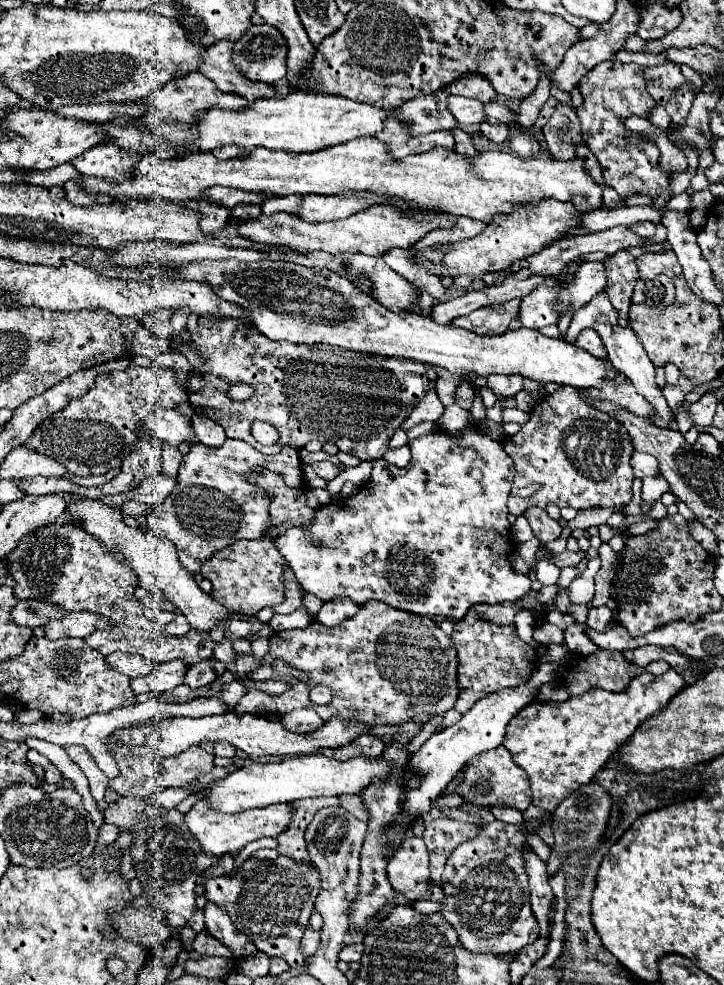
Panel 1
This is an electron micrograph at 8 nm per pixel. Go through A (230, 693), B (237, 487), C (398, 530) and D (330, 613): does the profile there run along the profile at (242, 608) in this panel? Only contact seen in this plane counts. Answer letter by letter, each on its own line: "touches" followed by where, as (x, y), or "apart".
A: apart
B: touches (228, 546)
C: touches (280, 553)
D: apart

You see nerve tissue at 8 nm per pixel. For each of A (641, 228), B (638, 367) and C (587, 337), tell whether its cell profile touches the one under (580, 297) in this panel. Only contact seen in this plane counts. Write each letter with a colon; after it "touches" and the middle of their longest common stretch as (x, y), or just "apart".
A: apart
B: touches (587, 302)
C: apart

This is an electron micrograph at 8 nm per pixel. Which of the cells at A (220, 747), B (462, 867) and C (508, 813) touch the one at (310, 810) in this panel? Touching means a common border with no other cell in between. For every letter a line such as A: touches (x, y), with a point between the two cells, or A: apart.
A: apart
B: apart
C: apart

